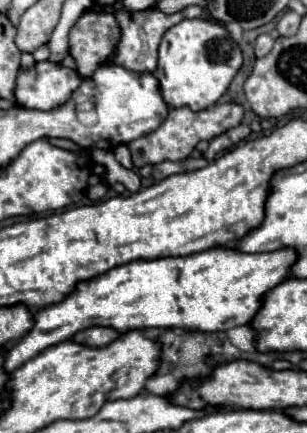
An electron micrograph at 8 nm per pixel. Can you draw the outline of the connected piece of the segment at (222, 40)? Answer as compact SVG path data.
M183 19L163 35L154 75L159 79L163 99L169 107L189 107L193 111L201 111L217 103L217 99L227 91L241 63L241 49L231 39L225 25L211 19Z

